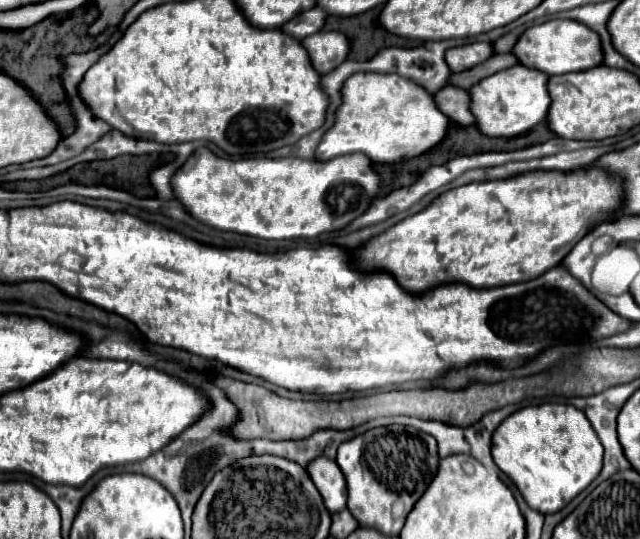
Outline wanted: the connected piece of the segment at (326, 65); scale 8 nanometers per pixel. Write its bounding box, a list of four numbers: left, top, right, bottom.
[302,32,350,76]

